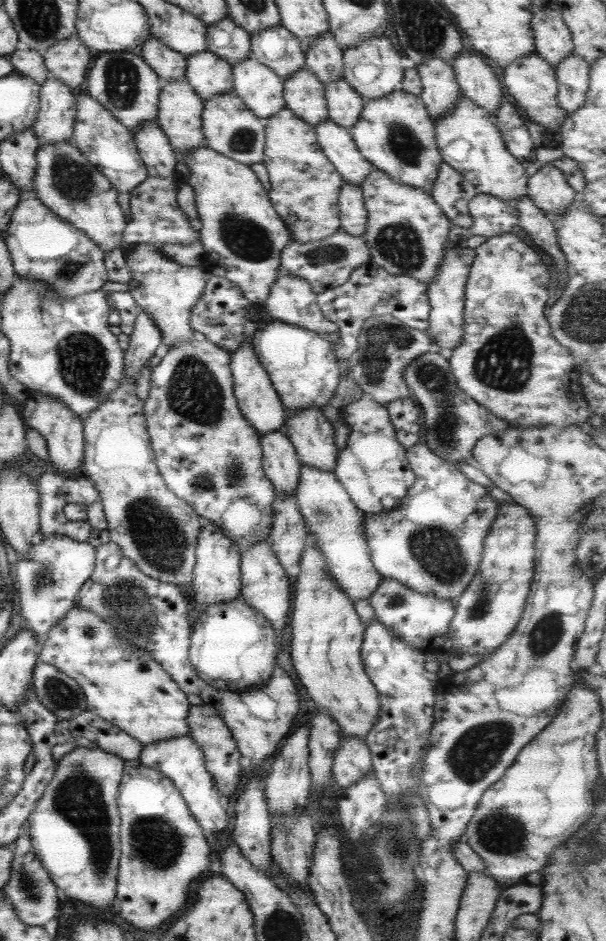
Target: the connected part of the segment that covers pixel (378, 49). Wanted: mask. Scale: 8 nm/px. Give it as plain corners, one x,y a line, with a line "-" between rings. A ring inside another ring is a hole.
376,35
362,40
355,47
340,48
342,52
342,79
362,98
381,97
402,90
403,71
399,66
403,57
399,49
391,44
387,36

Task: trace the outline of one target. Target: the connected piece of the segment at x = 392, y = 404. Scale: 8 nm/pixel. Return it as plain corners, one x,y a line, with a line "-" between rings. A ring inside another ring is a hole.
413,397
394,399
384,405
385,410
388,412
389,422
393,430
397,432
395,440
405,449
413,446
419,440
417,432
419,432
419,409
417,403
413,403

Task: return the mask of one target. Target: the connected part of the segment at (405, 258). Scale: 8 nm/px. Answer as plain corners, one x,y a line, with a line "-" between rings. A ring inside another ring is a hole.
376,168
365,177
359,186
367,215
363,237
370,260
389,274
397,276
404,274
427,285
439,271
444,255
444,244
448,241
450,224
443,211
429,193
422,191
422,188
399,184

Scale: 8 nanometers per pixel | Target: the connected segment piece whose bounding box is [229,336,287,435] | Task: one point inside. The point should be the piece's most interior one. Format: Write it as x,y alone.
255,397

